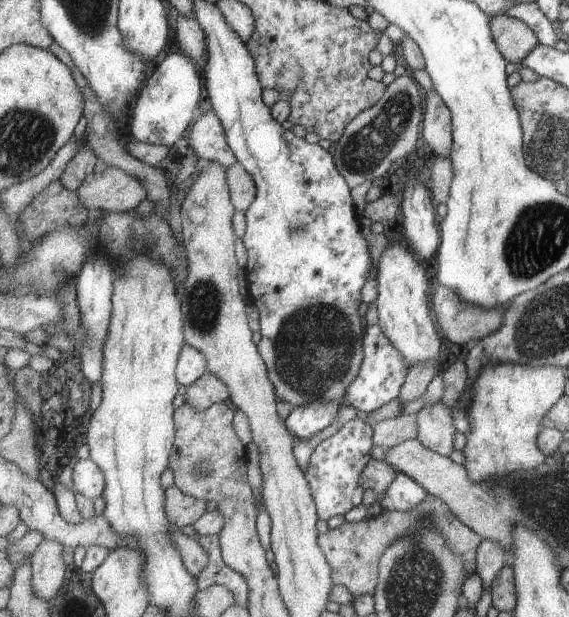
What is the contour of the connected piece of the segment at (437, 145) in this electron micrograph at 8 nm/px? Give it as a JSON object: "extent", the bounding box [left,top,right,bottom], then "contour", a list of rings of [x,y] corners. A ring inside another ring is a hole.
{"extent":[422,89,453,157],"contour":[[[432,89],[426,95],[422,136],[438,157],[451,157],[453,149],[453,118],[443,98]]]}

